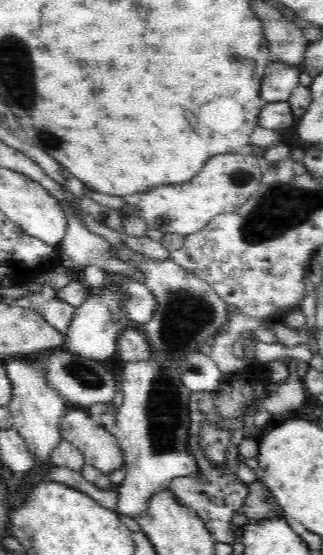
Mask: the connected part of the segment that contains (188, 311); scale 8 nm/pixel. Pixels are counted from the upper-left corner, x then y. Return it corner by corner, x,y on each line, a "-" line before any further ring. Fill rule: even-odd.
126,244
121,248
113,247
112,252
118,260
126,262
130,268
135,268
136,279
152,292
156,300
156,309
152,319
138,327
139,331
144,332
148,338
152,348
152,357
125,363
122,382
119,383
119,389
123,391
123,402
119,406
114,426
114,431
116,430
114,436
124,453
124,468
126,468
126,477
116,489
118,508
115,512
132,519
139,519
147,513
152,499
160,491
165,490
166,483
172,478
198,477
198,466
195,459
187,453
186,441
190,425
188,404
192,390
189,390
179,377
179,364
185,360
185,356
200,352
199,348
202,344
215,338
221,332
221,328
229,322
229,315
227,315
226,302
223,302
221,297
211,289
210,284
179,266
172,258
163,261
151,259
131,250

